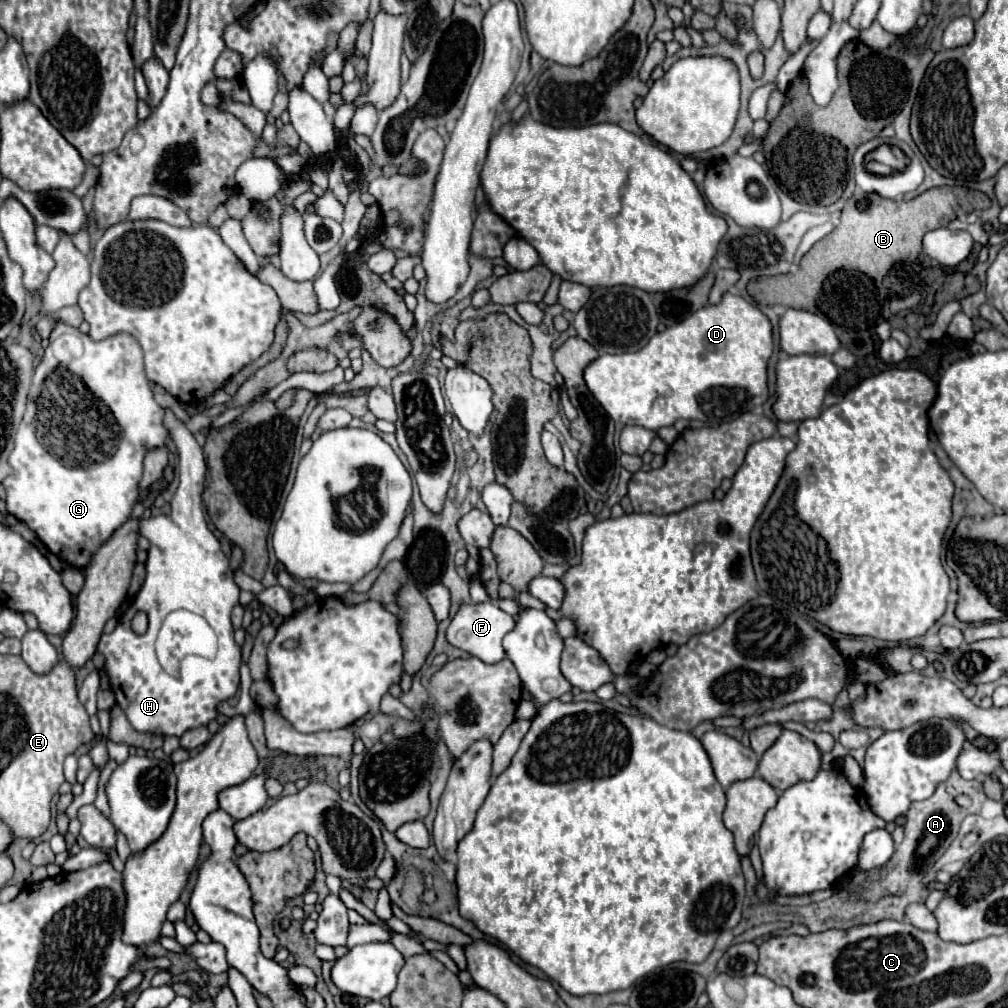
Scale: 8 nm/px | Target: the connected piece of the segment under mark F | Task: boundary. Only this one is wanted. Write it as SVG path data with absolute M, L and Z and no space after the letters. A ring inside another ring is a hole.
M491 602L461 604L461 610L457 612L457 616L451 620L451 626L447 628L447 640L453 646L481 658L485 664L497 664L501 660L505 660L505 656L507 656L503 646L501 646L501 640L513 628L515 628L513 616L509 616L507 612L503 612L501 608L497 608Z

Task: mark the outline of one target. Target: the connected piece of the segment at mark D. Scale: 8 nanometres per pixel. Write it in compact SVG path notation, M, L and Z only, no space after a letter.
M727 294L717 306L705 306L683 322L655 334L645 348L631 354L603 354L585 370L585 384L605 408L605 412L621 424L659 430L673 426L675 420L699 420L709 426L731 422L745 412L759 412L769 400L767 364L773 356L773 328L769 318L743 296Z

